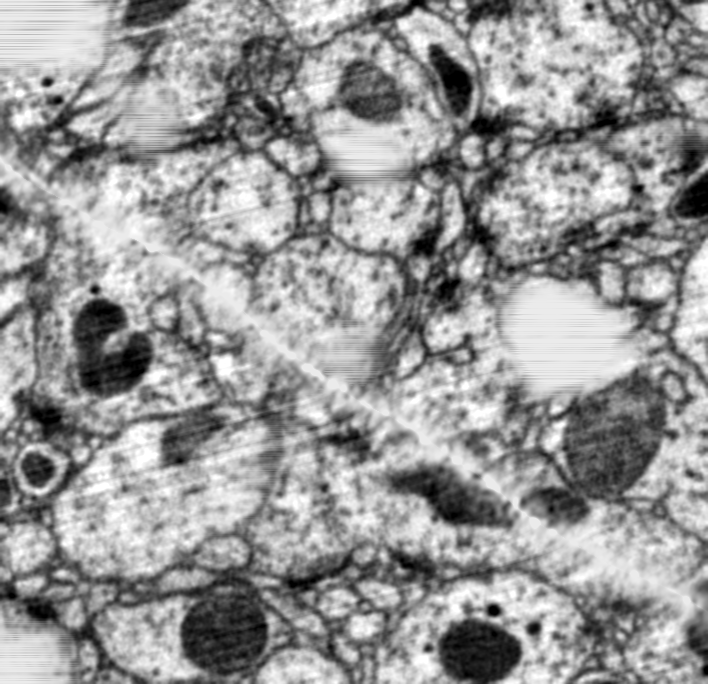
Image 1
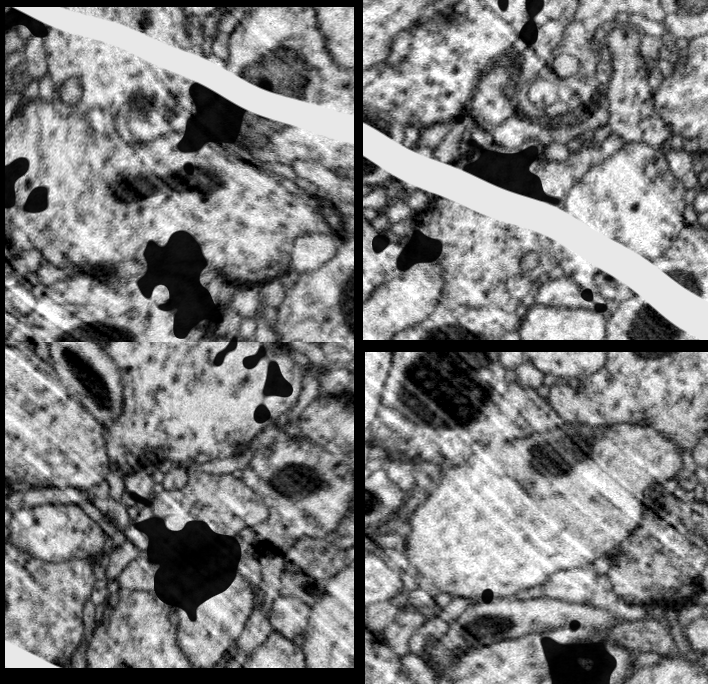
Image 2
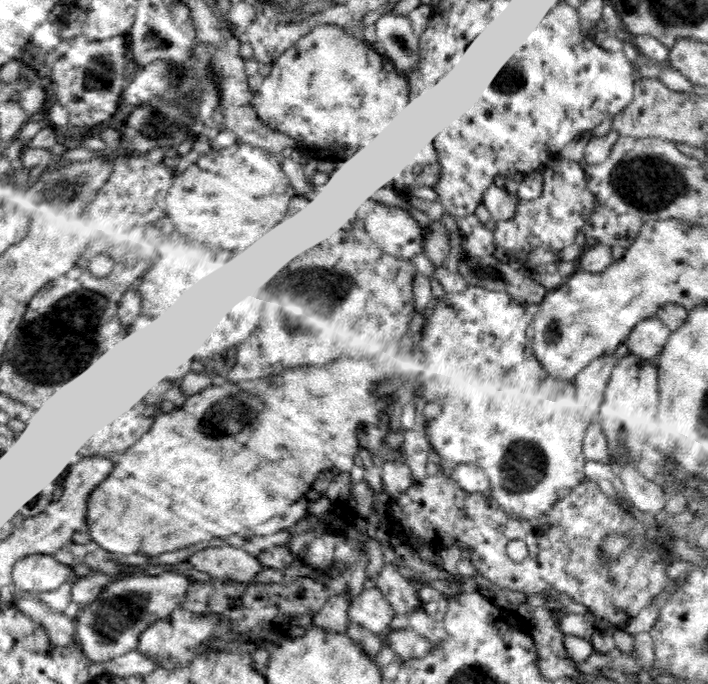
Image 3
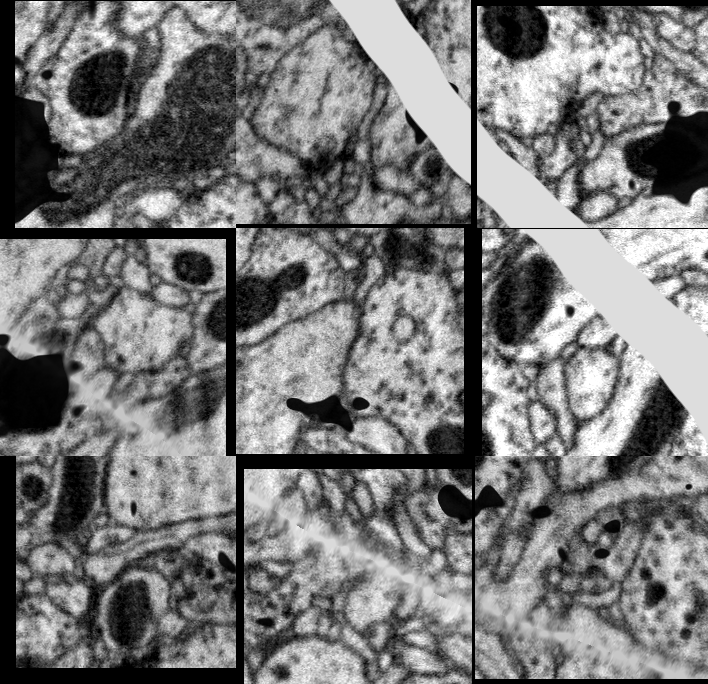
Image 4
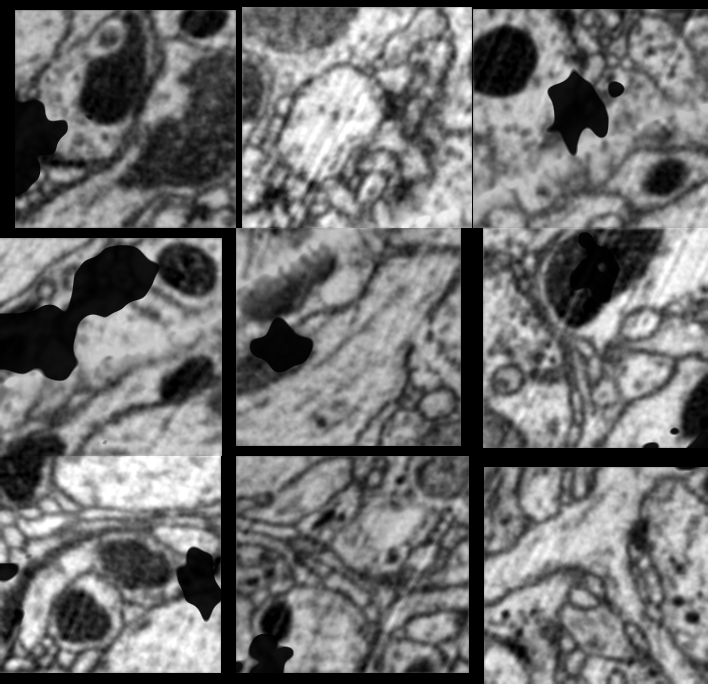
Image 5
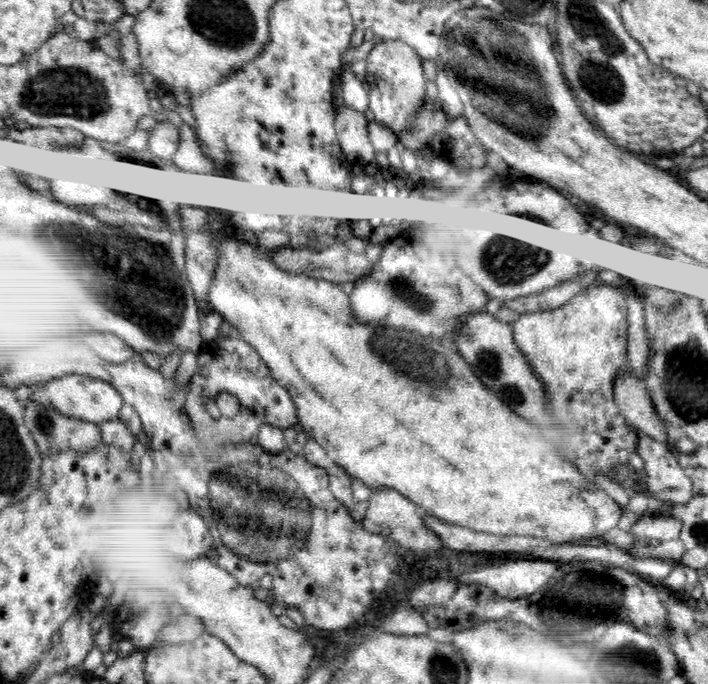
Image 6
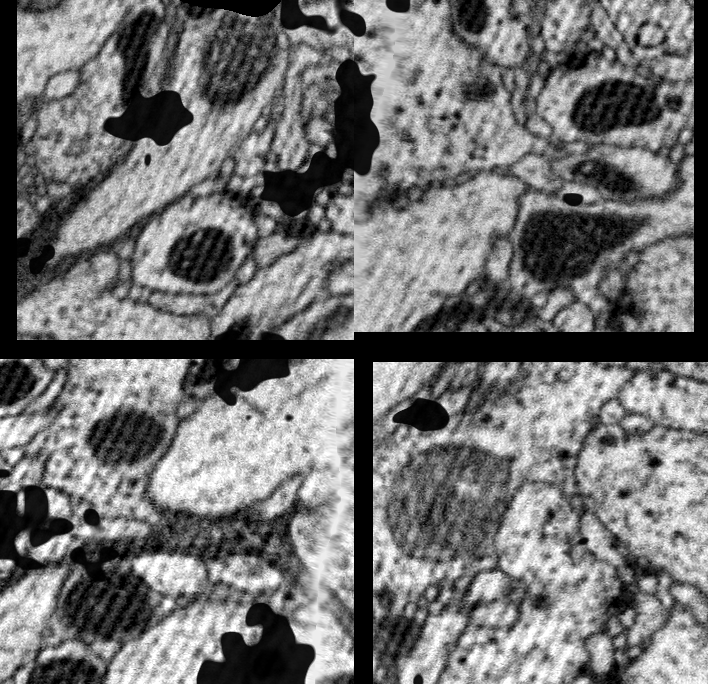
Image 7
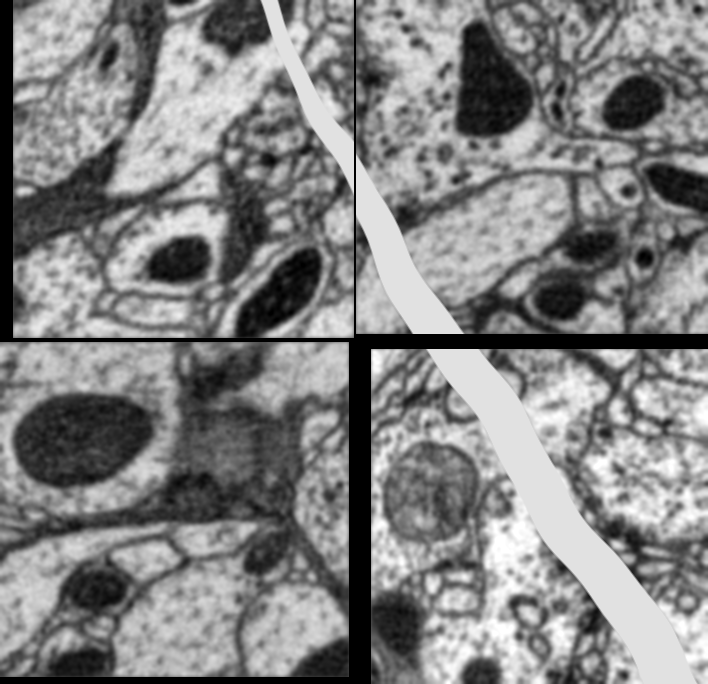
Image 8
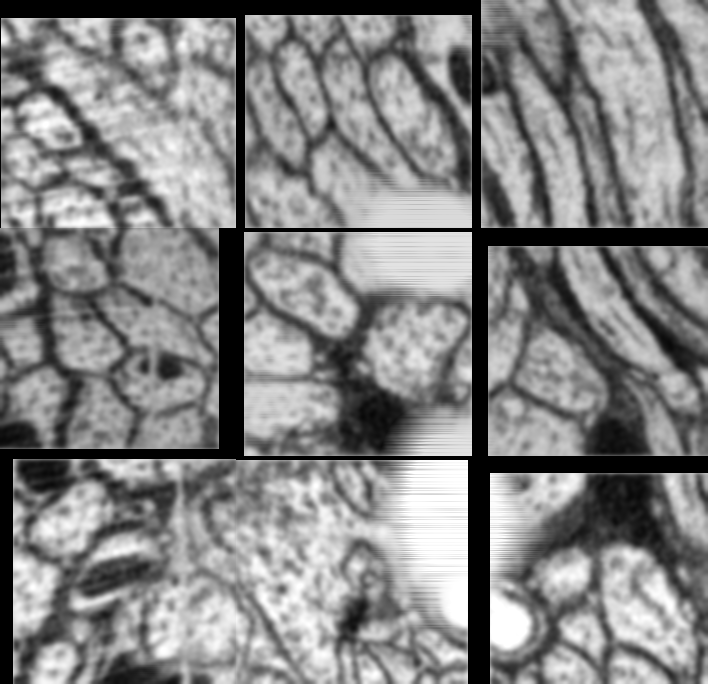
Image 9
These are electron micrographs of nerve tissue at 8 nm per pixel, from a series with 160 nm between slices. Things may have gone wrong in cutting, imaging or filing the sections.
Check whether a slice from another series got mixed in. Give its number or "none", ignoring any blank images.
9

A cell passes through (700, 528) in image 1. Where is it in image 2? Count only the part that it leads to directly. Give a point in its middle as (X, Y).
(344, 189)

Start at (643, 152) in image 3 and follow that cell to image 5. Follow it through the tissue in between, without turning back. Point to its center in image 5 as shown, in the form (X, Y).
(651, 179)

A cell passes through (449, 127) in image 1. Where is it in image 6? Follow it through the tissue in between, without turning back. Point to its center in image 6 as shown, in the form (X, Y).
(394, 71)

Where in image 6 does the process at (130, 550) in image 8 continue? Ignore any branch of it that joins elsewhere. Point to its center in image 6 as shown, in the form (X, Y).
(516, 579)

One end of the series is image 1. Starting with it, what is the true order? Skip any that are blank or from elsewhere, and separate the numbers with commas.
1, 2, 3, 4, 5, 6, 7, 8

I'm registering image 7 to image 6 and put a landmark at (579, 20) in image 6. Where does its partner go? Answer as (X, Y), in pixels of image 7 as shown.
(155, 20)

